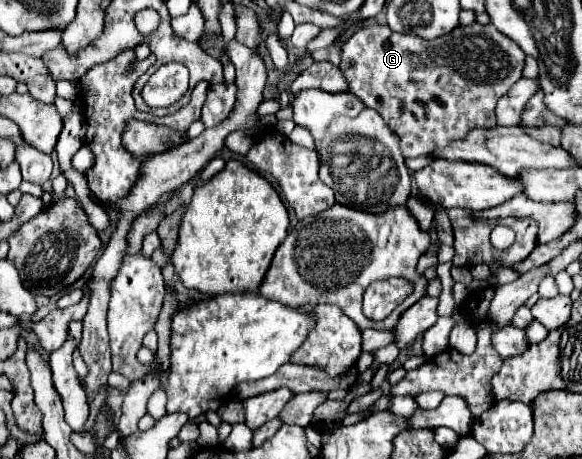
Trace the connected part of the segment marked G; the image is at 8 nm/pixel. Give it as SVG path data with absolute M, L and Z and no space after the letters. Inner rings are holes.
M387 25L359 27L343 45L341 73L349 81L349 91L367 107L373 107L399 137L405 157L429 155L435 147L445 147L453 139L463 139L475 127L495 127L493 109L497 101L523 77L525 53L513 39L499 33L493 25L457 27L449 35L435 41L425 41L417 35L395 33Z

